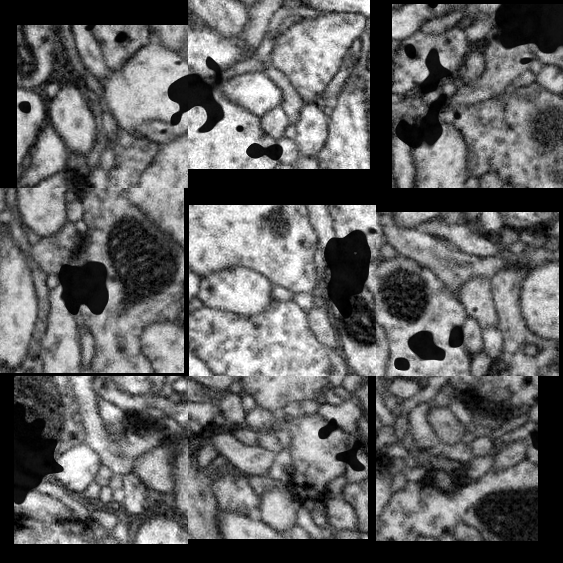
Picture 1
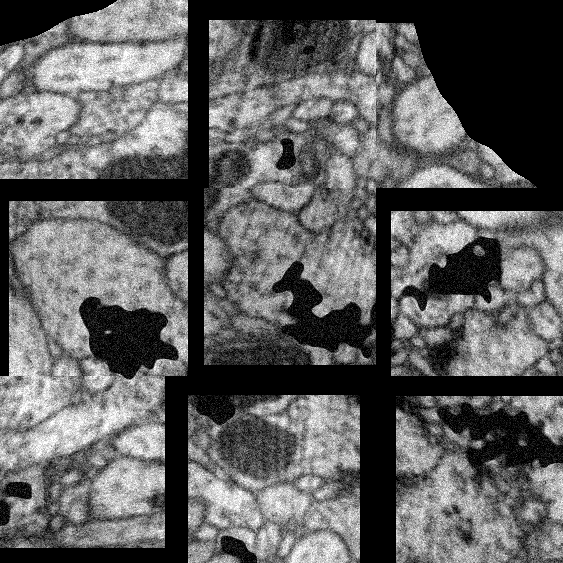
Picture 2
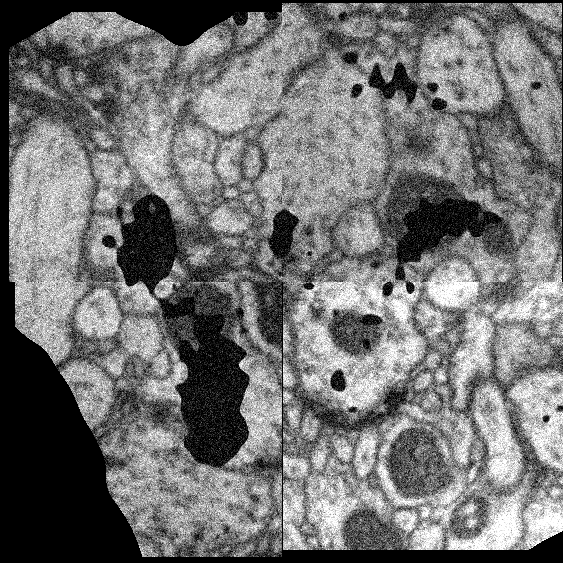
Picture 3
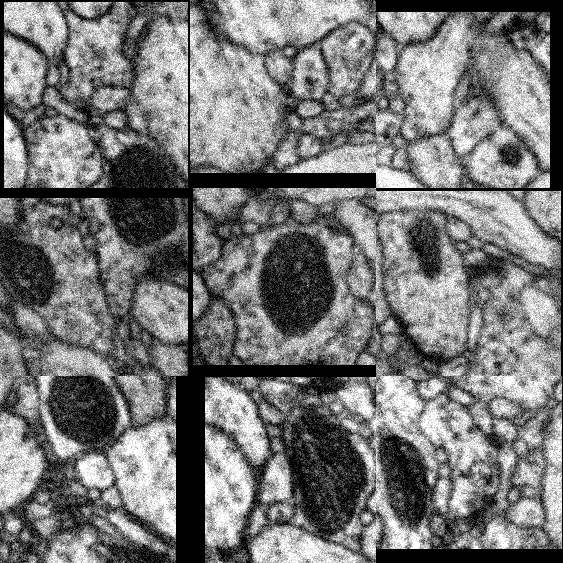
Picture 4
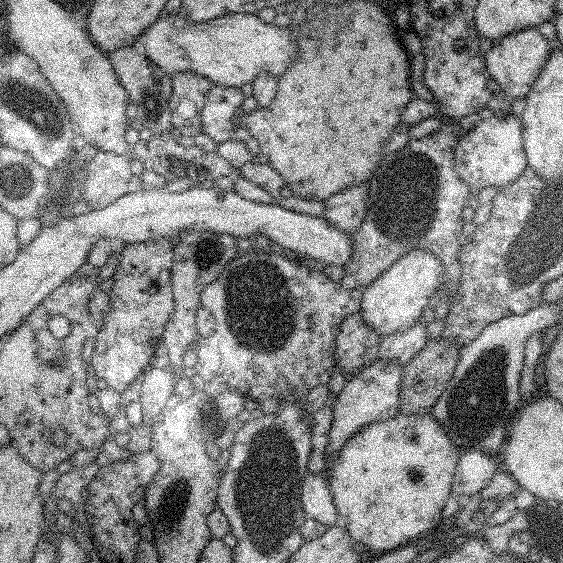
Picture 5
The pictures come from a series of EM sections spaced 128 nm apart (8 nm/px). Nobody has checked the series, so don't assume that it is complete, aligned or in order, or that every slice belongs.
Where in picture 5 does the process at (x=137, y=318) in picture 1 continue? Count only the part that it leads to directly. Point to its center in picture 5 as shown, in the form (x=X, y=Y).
(x=415, y=202)

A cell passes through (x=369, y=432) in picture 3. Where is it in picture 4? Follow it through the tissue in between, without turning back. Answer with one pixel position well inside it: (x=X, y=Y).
(x=357, y=397)

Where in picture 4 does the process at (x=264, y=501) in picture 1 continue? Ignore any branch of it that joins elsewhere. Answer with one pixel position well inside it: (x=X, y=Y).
(x=274, y=486)

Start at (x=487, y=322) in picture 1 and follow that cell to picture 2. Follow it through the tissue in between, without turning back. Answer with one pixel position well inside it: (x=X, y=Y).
(x=282, y=502)

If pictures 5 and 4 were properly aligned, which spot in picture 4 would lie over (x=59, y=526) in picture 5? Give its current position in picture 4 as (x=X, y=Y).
(x=519, y=471)

